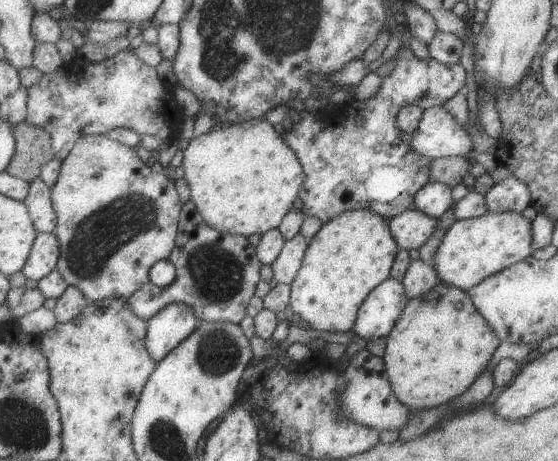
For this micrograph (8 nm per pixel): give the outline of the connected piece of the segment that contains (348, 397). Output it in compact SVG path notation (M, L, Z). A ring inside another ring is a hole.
M363 349L356 352L344 367L346 385L339 397L339 408L343 415L352 421L374 428L378 433L382 429L401 429L409 418L409 413L414 412L403 406L392 393L389 381L386 379L385 365L382 358L372 355L368 350Z

